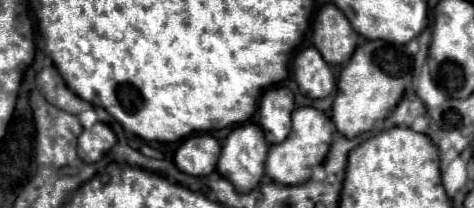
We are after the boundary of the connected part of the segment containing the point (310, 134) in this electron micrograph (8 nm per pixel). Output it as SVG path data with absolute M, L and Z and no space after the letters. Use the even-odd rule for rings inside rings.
M313 107L295 109L291 119L293 119L293 129L291 129L289 137L283 143L271 145L267 161L265 161L265 173L275 183L281 183L281 185L297 185L297 183L309 181L313 167L323 163L323 159L331 147L333 131L335 131L333 121Z

